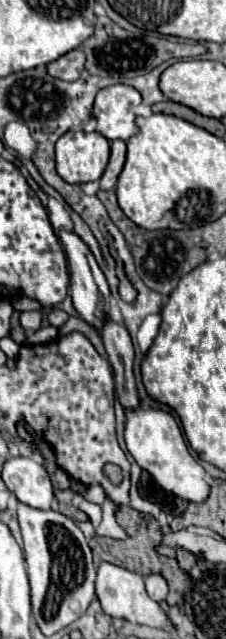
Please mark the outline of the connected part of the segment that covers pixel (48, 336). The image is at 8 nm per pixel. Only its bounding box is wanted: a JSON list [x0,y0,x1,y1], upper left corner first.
[26,325,58,345]

